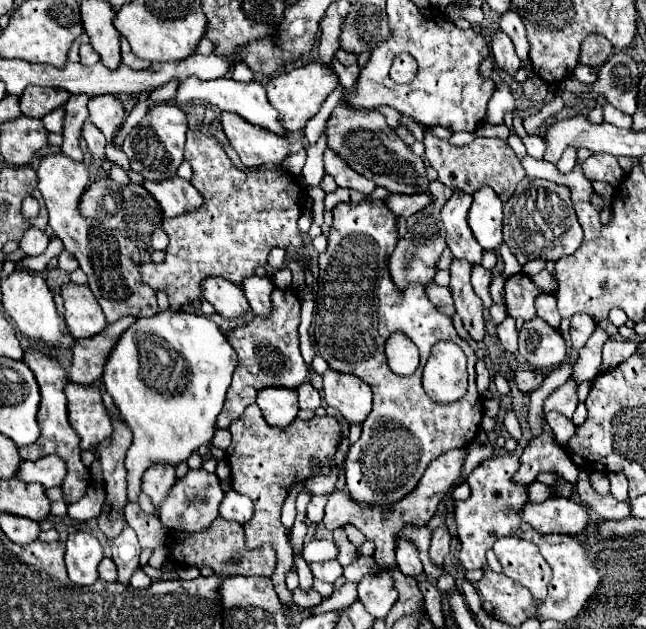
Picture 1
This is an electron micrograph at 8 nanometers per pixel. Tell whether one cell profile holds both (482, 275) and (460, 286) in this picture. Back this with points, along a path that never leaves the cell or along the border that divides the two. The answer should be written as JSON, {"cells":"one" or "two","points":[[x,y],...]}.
{"cells":"two","points":[[472,267],[470,281],[473,285],[473,290],[475,291],[475,294],[477,294],[477,296],[482,300],[484,306]]}

